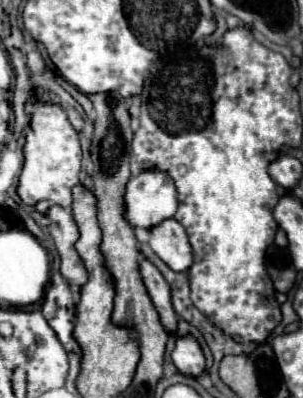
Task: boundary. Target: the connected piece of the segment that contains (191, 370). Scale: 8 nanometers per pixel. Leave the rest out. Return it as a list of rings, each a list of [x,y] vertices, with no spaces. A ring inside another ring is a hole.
[[[181,336],[177,338],[177,346],[173,350],[173,364],[177,372],[187,376],[199,376],[205,368],[205,356],[201,352],[201,346],[193,336]]]

